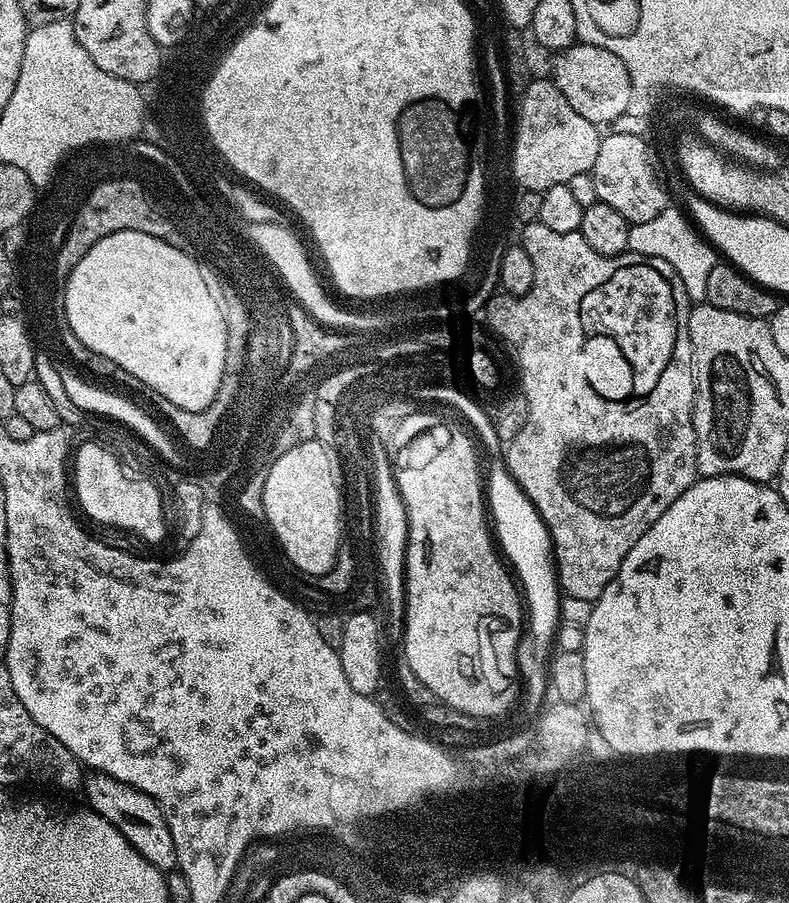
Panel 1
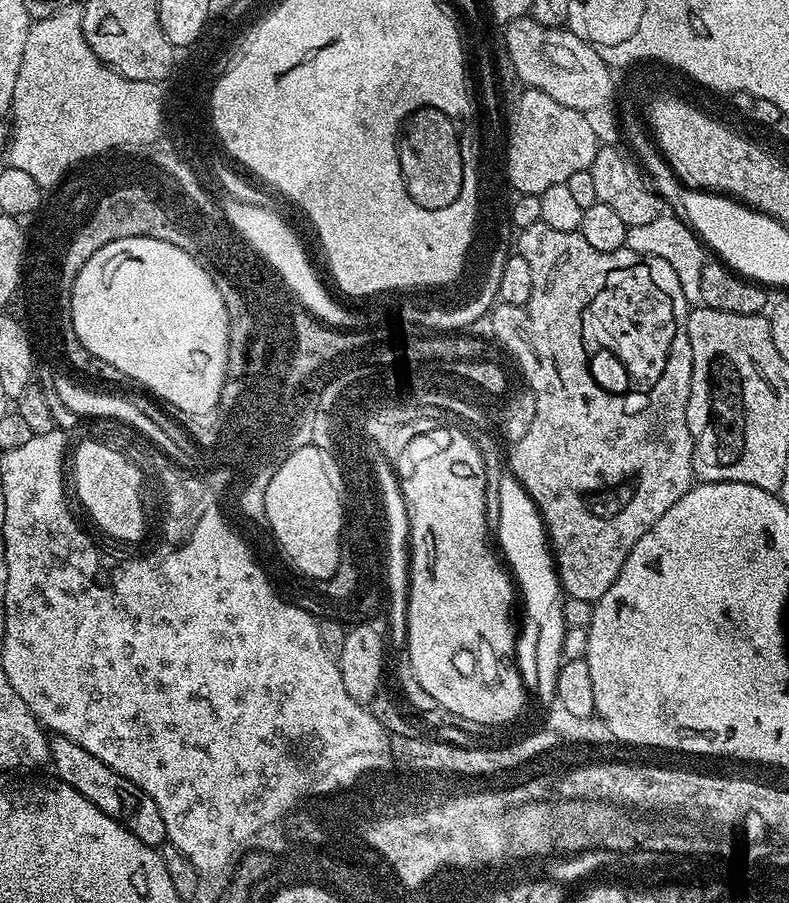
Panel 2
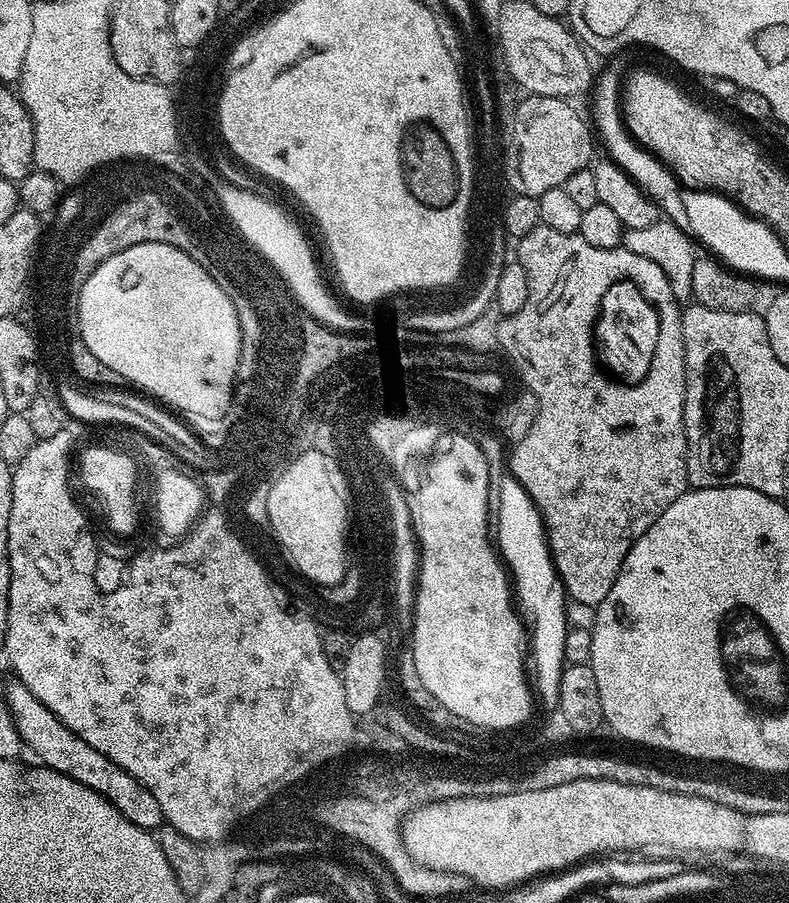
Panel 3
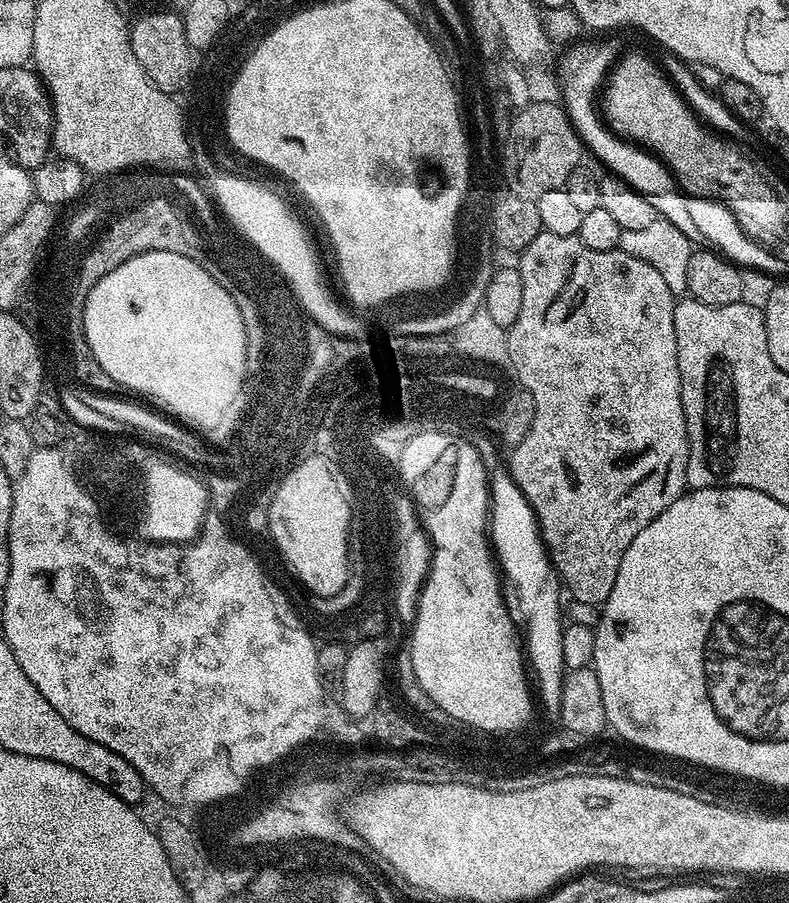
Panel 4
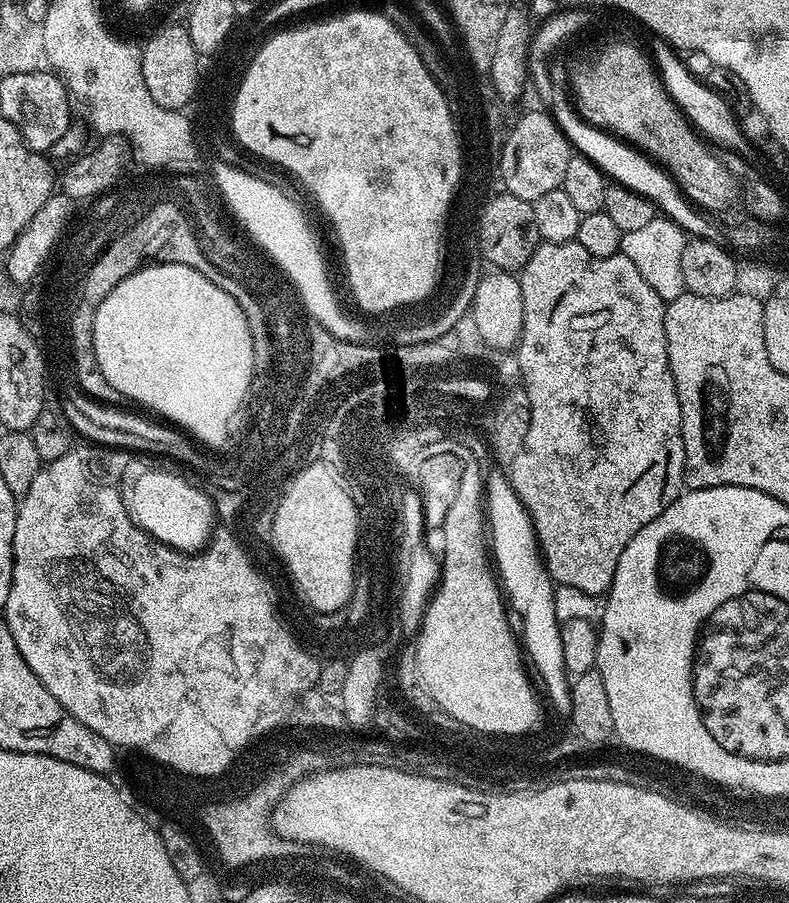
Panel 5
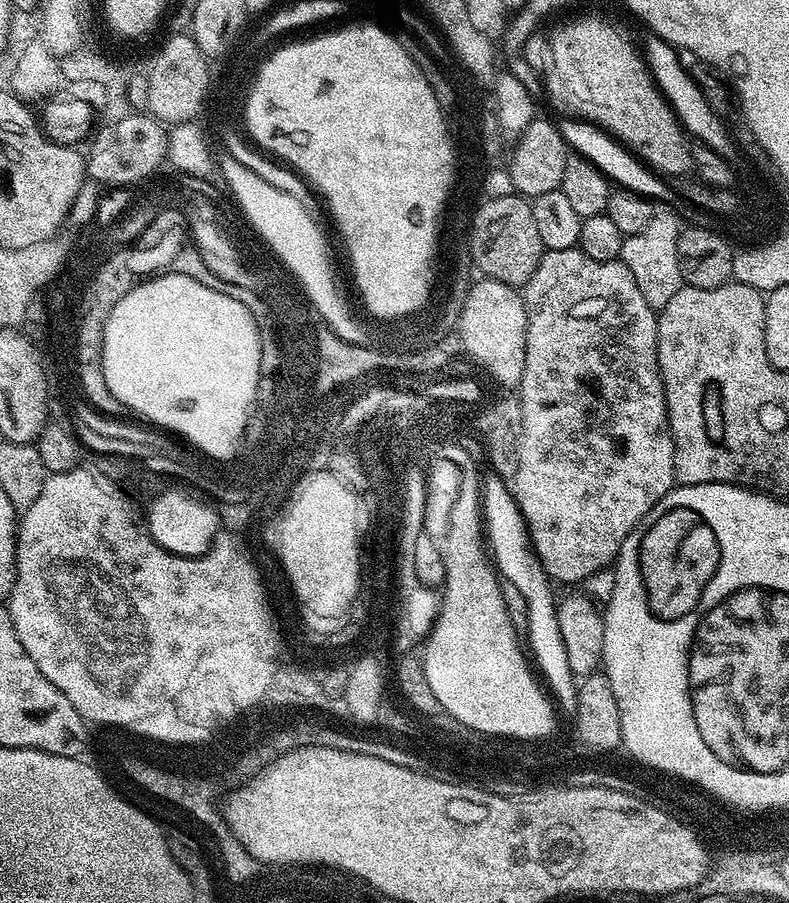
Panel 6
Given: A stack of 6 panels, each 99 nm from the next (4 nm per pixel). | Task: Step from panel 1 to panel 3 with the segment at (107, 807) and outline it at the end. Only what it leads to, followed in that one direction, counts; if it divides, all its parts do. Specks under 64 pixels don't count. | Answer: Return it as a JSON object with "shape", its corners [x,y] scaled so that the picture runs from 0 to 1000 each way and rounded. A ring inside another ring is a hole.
{"shape":[[[19,751],[11,753],[8,774],[10,785],[15,788],[15,798],[23,808],[29,827],[34,832],[37,828],[51,841],[47,843],[54,849],[67,850],[70,855],[84,857],[84,862],[94,862],[94,866],[104,866],[104,870],[134,884],[139,893],[144,893],[144,897],[150,897],[155,906],[170,910],[170,915],[198,919],[209,911],[205,893],[200,893],[200,884],[195,884],[195,879],[190,879],[190,875],[185,875],[185,870],[180,870],[175,862],[155,853],[155,848],[134,839],[134,835],[119,831],[114,822],[99,817],[94,808],[85,806],[58,781],[48,777],[43,769],[38,769],[33,759]]]}

